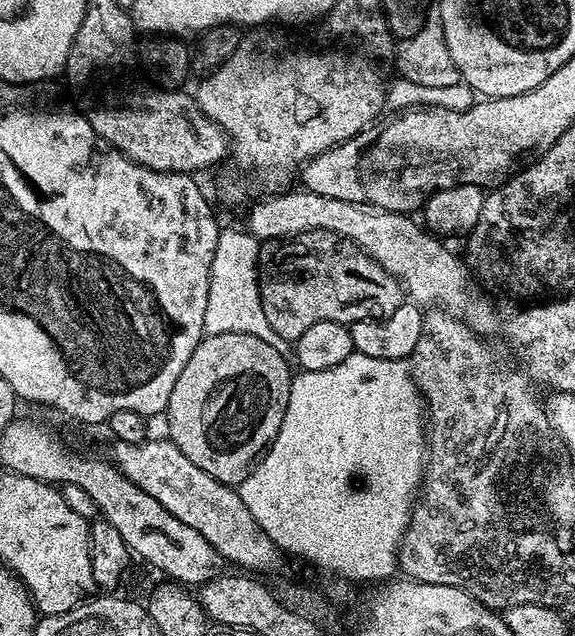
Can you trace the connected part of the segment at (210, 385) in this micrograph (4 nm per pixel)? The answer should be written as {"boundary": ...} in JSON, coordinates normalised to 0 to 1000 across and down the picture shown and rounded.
{"boundary":[[[393,522],[350,531],[330,566],[323,566],[323,579],[317,579],[317,591],[310,591],[303,604],[303,616],[296,616],[289,646],[290,687],[311,704],[317,717],[344,730],[351,742],[365,742],[365,748],[386,761],[416,766],[417,759],[431,753],[490,673],[511,599],[511,588],[501,583],[501,574],[503,564],[489,560],[449,528]]]}

